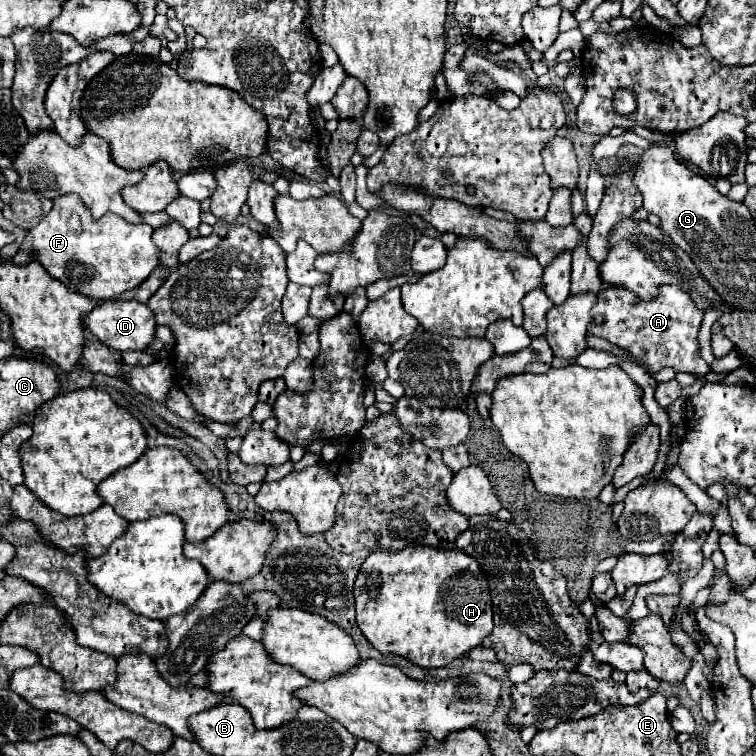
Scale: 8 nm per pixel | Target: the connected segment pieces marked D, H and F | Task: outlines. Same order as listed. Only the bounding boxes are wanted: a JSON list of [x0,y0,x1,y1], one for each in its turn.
[[82,299,156,351],[354,547,492,667],[12,195,160,301]]

